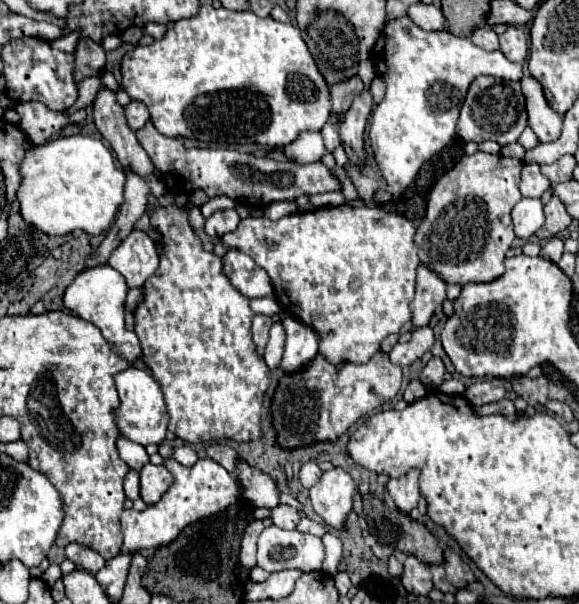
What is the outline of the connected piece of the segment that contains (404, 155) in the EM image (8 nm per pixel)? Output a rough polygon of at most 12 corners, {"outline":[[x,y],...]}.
{"outline":[[409,16],[371,62],[387,84],[369,138],[403,190],[455,137],[477,76],[521,64]]}

